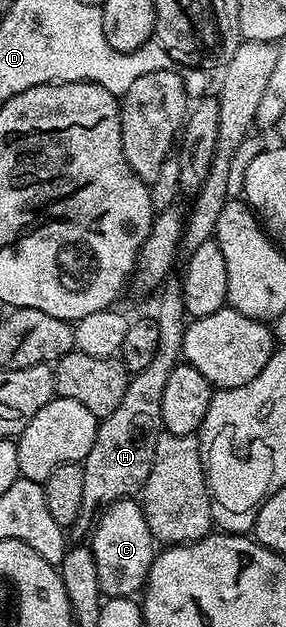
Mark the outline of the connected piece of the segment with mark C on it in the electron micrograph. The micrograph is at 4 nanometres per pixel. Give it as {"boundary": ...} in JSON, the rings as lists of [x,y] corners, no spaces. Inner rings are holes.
{"boundary":[[[130,497],[111,504],[96,520],[91,531],[92,537],[91,550],[99,573],[102,596],[110,599],[136,596],[144,588],[155,554],[155,540],[149,531],[140,502]]]}

